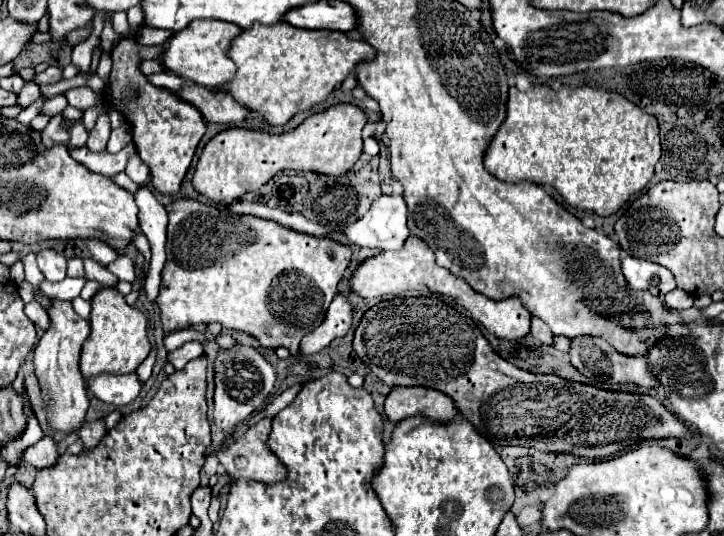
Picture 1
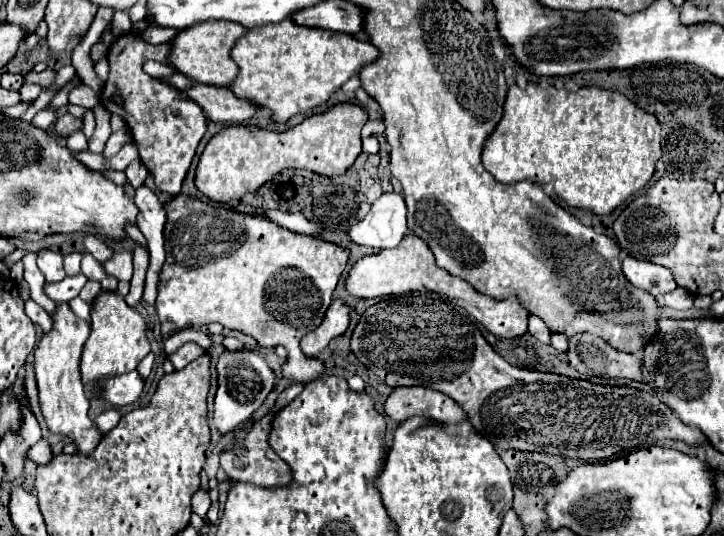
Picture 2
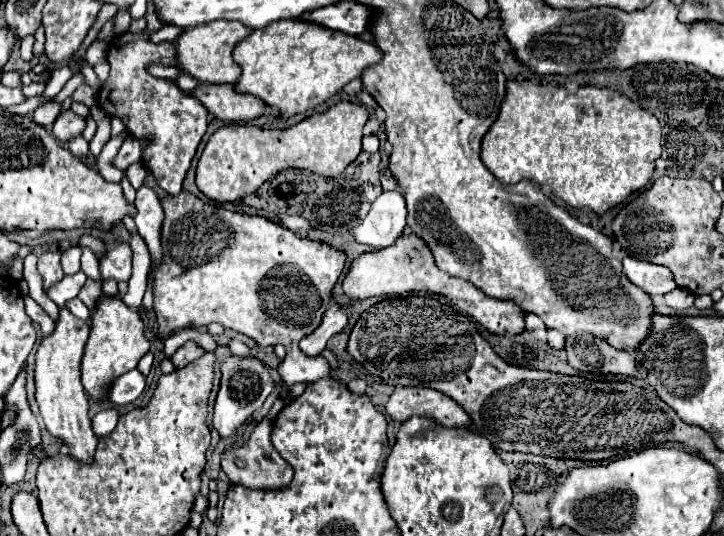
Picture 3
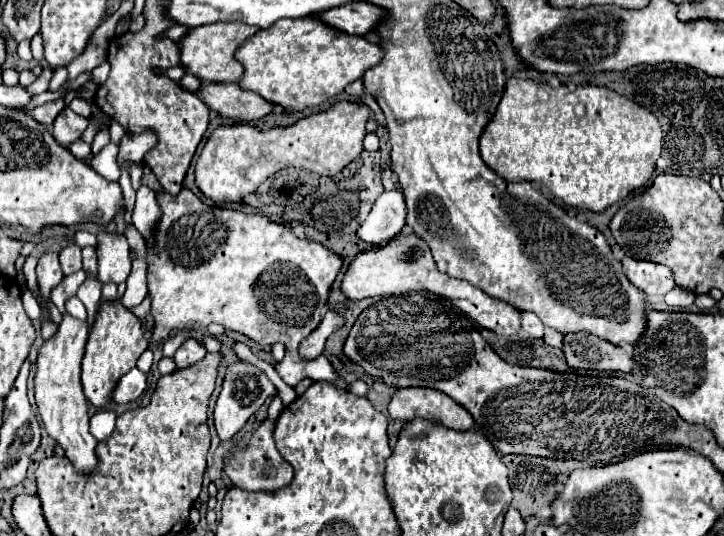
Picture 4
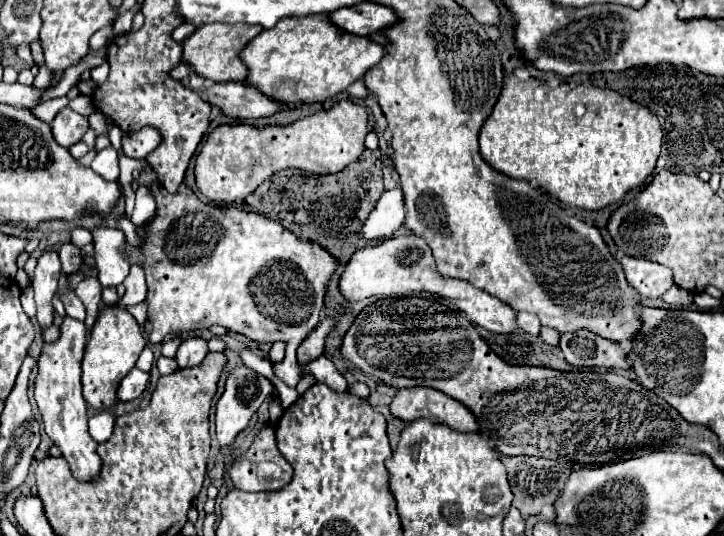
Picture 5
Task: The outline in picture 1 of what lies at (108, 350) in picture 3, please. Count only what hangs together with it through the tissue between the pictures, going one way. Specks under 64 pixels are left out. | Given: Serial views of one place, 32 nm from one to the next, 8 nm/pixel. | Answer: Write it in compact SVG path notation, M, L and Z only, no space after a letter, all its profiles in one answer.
M102 286L92 298L90 312L90 336L82 344L80 372L84 378L102 374L128 374L134 372L150 352L146 336L146 318L134 306L128 306L124 296L116 288Z

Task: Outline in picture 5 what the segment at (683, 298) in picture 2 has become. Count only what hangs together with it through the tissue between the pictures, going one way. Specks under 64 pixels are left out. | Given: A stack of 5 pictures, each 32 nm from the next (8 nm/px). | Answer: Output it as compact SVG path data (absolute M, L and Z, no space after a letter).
M674 286L674 288L670 288L664 294L664 300L668 304L672 304L672 306L682 306L684 308L684 306L690 306L694 302L694 294L690 290L684 290L680 286Z

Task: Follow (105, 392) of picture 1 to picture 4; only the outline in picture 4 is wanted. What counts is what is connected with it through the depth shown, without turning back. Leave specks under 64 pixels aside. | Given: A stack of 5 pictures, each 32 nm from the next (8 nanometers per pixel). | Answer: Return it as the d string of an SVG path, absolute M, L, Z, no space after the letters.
M132 368L128 374L122 376L122 380L118 380L114 392L112 392L112 400L118 404L128 404L132 400L136 400L146 388L146 374L140 372L138 368Z

